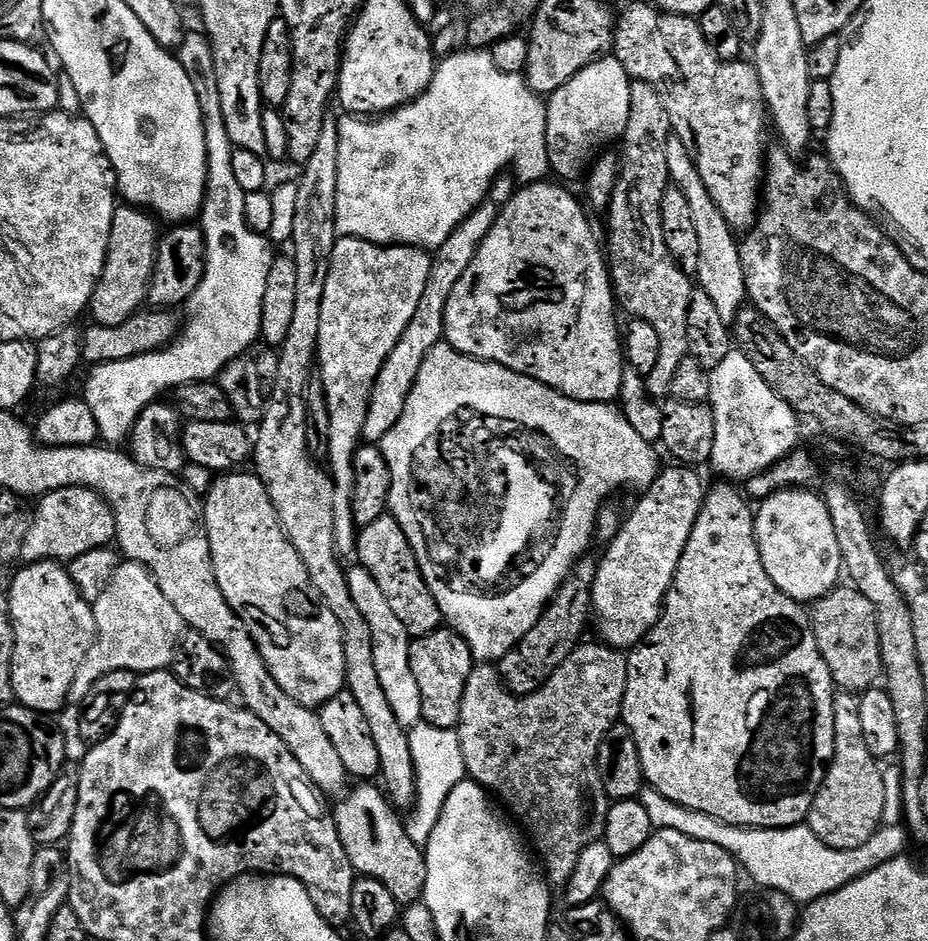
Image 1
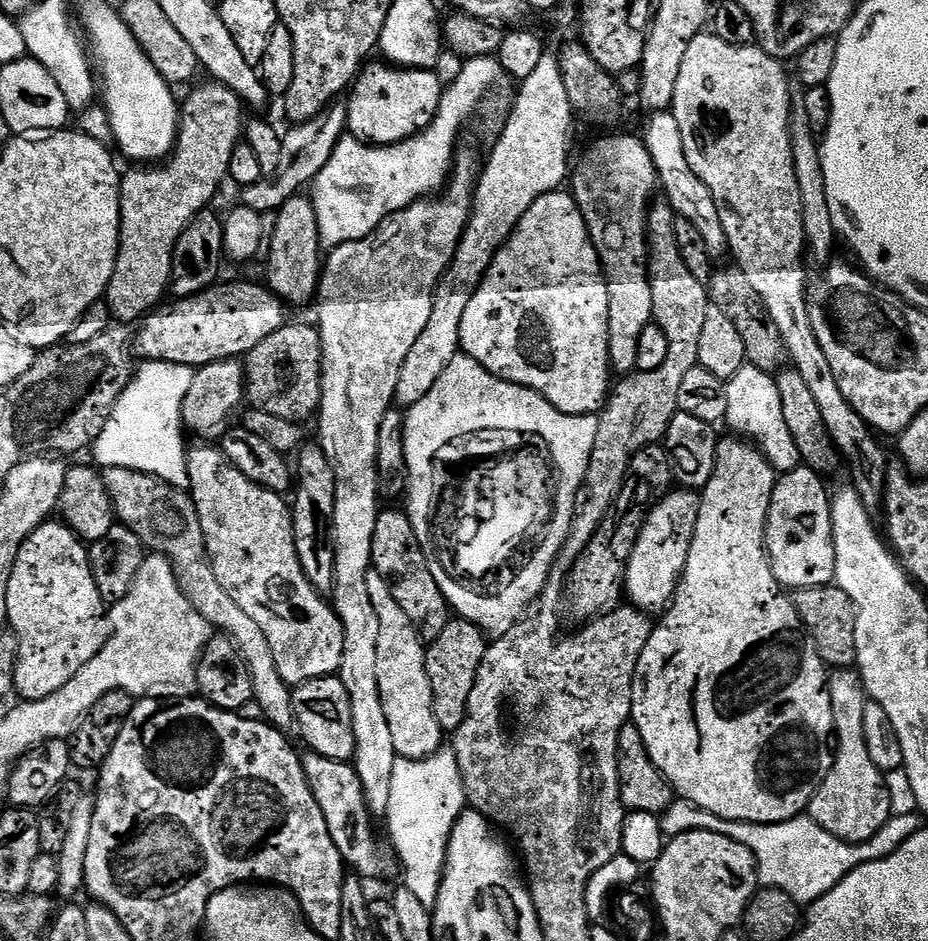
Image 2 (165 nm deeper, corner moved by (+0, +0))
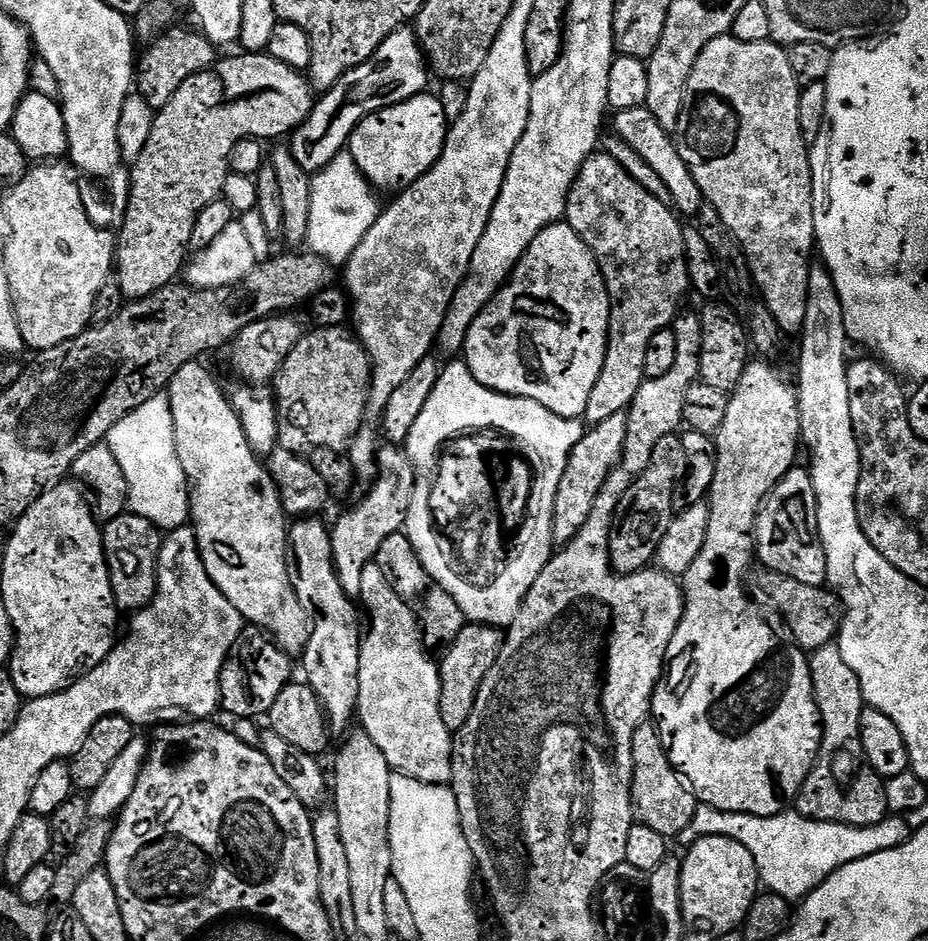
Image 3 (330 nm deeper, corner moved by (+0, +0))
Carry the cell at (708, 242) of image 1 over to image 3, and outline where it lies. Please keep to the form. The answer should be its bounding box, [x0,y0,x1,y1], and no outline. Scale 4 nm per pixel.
[614,106,706,214]

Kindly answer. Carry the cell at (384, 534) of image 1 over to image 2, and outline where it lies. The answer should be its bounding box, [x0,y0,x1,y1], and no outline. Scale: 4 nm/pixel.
[372,507,450,642]

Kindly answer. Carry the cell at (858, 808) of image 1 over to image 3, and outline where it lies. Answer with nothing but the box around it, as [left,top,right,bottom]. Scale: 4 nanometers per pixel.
[794,642,889,828]

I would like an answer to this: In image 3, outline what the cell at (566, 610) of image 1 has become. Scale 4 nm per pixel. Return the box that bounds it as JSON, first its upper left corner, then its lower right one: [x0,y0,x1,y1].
[608,434,687,576]

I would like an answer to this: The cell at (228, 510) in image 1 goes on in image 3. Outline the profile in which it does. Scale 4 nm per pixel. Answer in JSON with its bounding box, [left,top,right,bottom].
[166,362,312,654]

